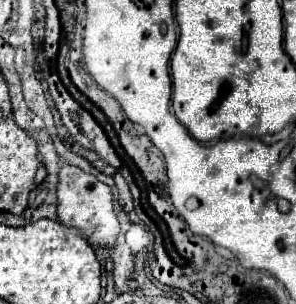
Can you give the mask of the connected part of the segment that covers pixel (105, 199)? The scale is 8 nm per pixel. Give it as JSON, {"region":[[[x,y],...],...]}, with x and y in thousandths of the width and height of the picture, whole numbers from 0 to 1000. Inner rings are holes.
{"region":[[[216,539],[196,566],[196,717],[216,743],[264,750],[311,803],[338,803],[351,816],[372,816],[385,803],[405,757],[372,618],[324,579],[236,539]]]}

